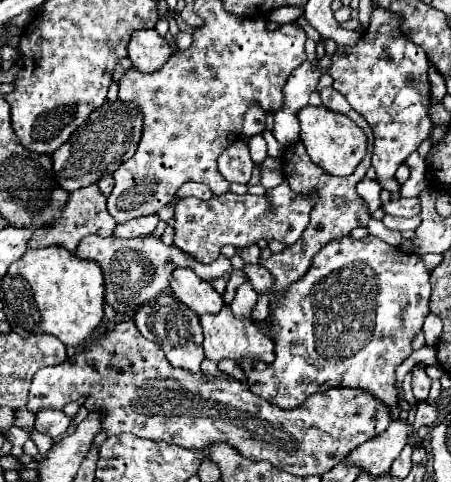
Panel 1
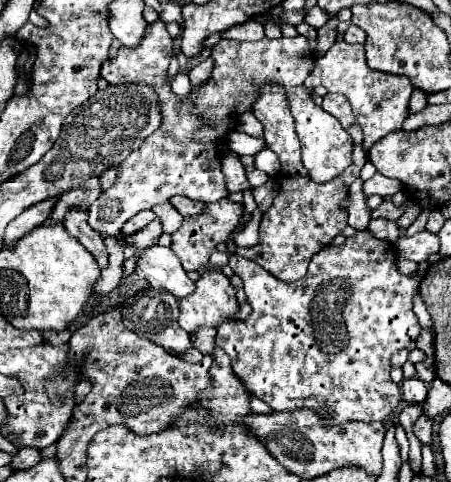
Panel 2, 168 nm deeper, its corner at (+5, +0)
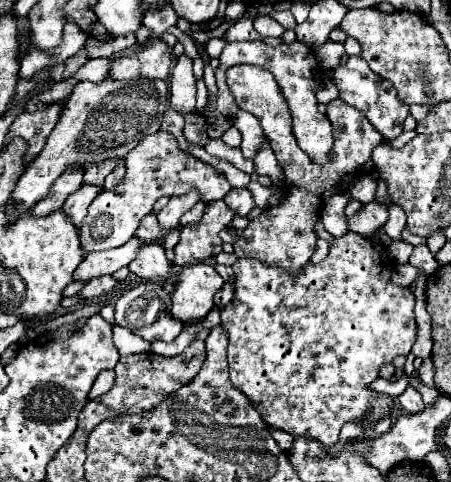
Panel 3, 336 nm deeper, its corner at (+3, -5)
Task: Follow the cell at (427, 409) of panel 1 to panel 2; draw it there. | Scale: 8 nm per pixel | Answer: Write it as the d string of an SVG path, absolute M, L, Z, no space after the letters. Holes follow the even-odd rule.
M419 417L417 419L417 423L415 423L415 435L417 435L417 439L421 441L421 443L425 443L425 445L431 445L433 443L433 439L431 439L431 421L427 419L427 417Z

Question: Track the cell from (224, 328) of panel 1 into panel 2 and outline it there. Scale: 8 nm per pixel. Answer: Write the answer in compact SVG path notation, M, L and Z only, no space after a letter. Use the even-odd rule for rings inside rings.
M203 271L195 281L195 291L189 297L179 299L179 319L177 323L193 333L201 325L217 327L221 321L229 321L229 317L237 311L235 289L231 287L225 273Z

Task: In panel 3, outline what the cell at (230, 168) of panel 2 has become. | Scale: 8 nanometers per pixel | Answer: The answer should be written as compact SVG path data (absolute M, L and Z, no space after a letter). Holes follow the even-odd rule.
M233 188L225 198L225 204L235 210L237 214L249 214L253 208L255 208L255 202L253 202L253 196L247 188Z

